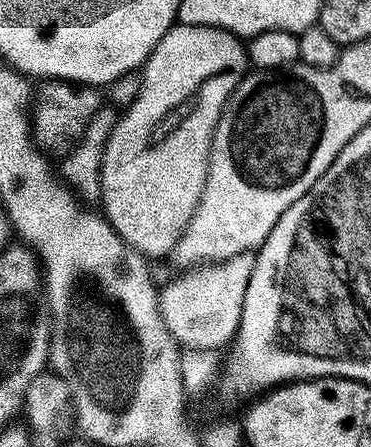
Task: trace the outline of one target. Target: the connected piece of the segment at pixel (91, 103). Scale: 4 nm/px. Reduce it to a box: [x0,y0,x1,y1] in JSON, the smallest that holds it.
[31,78,103,157]

